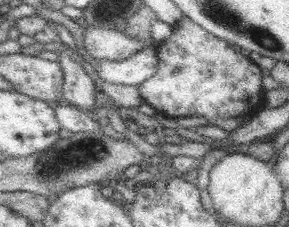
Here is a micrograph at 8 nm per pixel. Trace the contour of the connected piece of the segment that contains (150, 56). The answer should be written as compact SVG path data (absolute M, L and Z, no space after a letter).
M158 46L144 47L130 58L121 61L96 61L100 67L100 70L96 71L100 80L110 84L140 86L158 72L159 50Z

